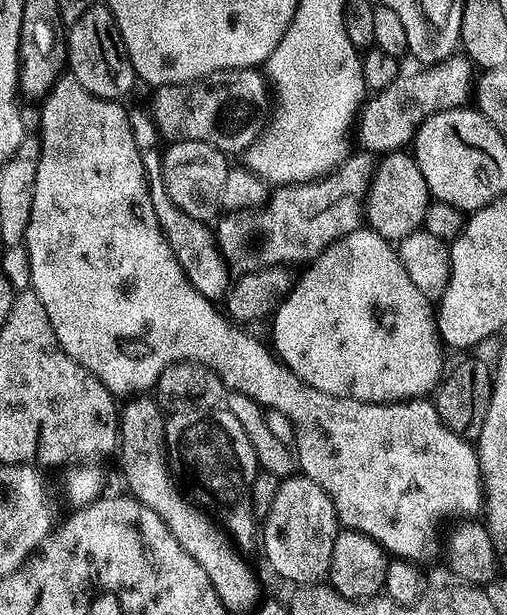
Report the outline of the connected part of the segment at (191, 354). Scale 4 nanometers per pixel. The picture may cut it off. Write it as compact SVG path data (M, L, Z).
M61 76L57 82L52 86L52 91L49 94L45 94L42 99L42 105L44 107L40 110L40 134L38 133L38 153L40 155L40 159L38 160L38 172L36 173L36 179L34 180L34 184L32 185L32 195L34 196L34 204L30 208L30 224L26 228L26 236L23 240L23 245L28 249L28 255L30 256L30 272L32 273L32 284L31 290L38 296L38 300L42 300L42 308L46 308L46 316L50 316L50 324L54 328L54 332L56 333L56 339L59 340L60 346L62 349L67 352L70 357L74 359L74 361L81 366L83 370L87 370L88 373L93 374L96 379L102 383L106 387L108 391L113 394L113 396L121 396L120 394L128 394L124 396L140 396L145 392L151 391L153 387L155 387L156 381L158 380L158 376L162 376L162 372L167 368L170 364L174 364L175 362L182 362L185 360L206 360L206 365L214 371L216 375L220 377L222 380L222 384L234 394L241 394L242 396L250 396L255 400L259 406L265 407L269 410L277 410L278 412L282 412L285 416L287 416L290 421L292 421L292 427L295 429L295 436L293 438L294 443L294 452L297 456L297 465L301 470L301 473L318 484L320 488L328 496L331 497L331 502L335 506L337 521L345 528L357 533L362 533L366 535L370 535L372 539L376 542L379 542L384 549L399 558L407 558L409 560L418 560L419 557L423 554L424 548L426 546L426 542L434 528L434 522L442 519L444 516L450 514L464 514L460 516L466 516L468 512L476 513L481 509L483 503L483 489L482 489L482 479L480 476L480 465L478 464L475 447L465 438L462 438L458 434L450 433L442 423L440 423L440 417L437 414L437 410L435 405L426 398L423 399L405 399L402 402L392 402L392 403L371 403L371 402L362 402L356 401L353 398L348 397L338 397L330 396L326 392L318 392L318 388L310 388L310 384L306 384L301 380L301 378L294 373L293 370L289 368L289 366L285 366L283 362L280 361L279 358L276 357L275 353L267 345L264 346L259 342L256 338L251 338L250 335L247 334L247 329L241 328L235 321L229 320L223 313L222 315L216 311L217 303L213 301L213 299L207 298L206 296L202 296L202 292L198 292L198 288L194 288L190 284L190 280L186 276L186 272L182 268L182 264L178 264L178 260L174 256L174 252L170 248L170 244L166 240L166 236L162 232L162 228L158 224L158 216L154 212L154 204L152 203L152 197L150 196L150 192L148 191L148 174L144 170L144 155L140 153L140 149L138 148L138 144L134 140L134 132L132 131L132 125L130 124L130 120L128 119L129 111L127 109L123 110L120 107L121 103L119 101L113 100L111 98L99 98L98 96L94 96L90 92L86 92L86 88L82 88L82 84L78 84L78 80L71 76Z

